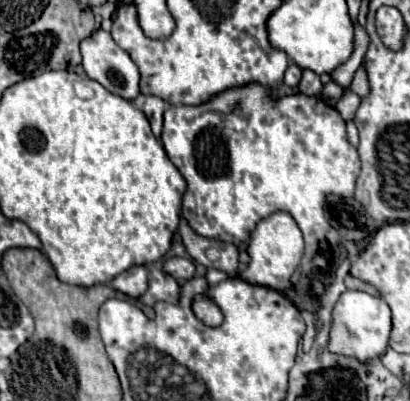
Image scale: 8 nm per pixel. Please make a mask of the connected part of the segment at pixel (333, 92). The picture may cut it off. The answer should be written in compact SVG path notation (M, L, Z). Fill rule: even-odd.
M335 82L324 84L321 91L322 99L332 106L335 106L337 101L341 98L342 94L343 88Z

